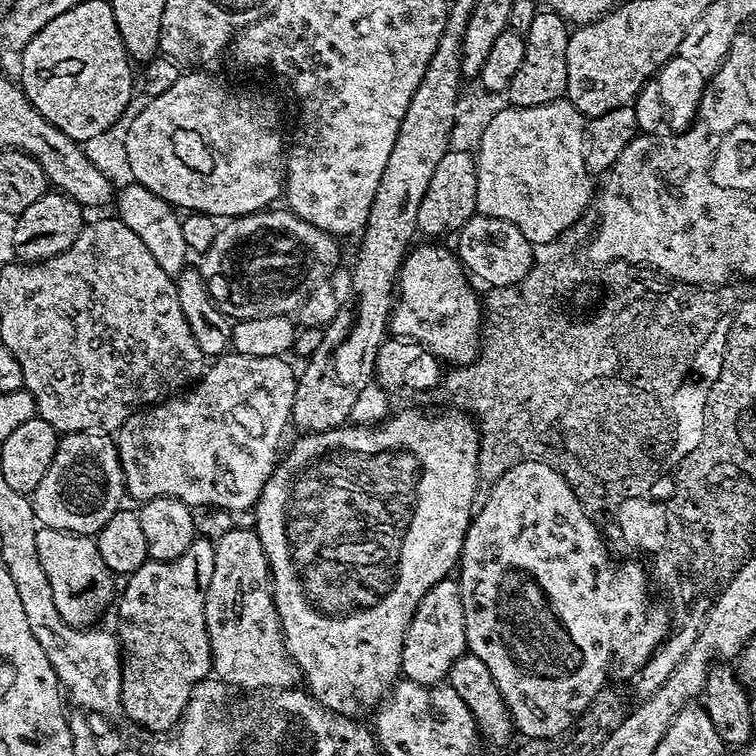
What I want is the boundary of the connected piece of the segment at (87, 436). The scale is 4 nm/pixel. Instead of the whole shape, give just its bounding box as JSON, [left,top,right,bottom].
[30,432,126,536]

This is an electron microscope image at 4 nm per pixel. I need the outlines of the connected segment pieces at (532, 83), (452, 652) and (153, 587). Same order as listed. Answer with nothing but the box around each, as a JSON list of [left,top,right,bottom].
[[506,11,569,107],[401,579,467,686],[119,538,215,733]]

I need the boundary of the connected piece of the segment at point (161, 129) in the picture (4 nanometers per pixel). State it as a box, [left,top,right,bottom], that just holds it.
[126,70,286,218]

